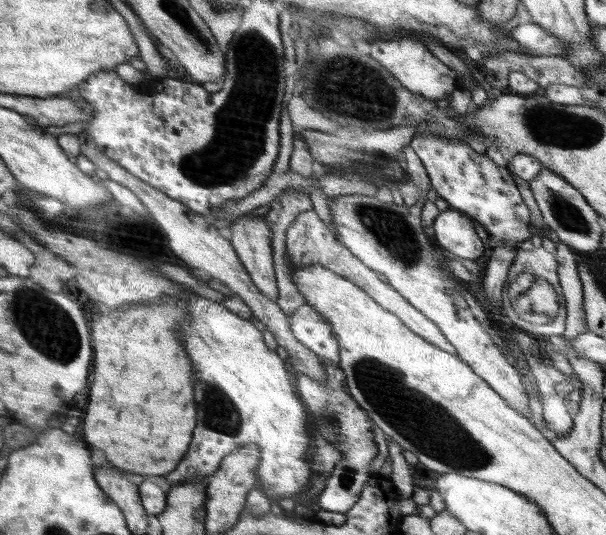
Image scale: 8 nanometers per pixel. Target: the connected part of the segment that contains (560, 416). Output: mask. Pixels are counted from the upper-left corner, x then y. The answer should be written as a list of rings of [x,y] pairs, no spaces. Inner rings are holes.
[[[539,391],[538,395],[542,403],[544,421],[546,426],[555,432],[554,437],[562,438],[568,435],[569,430],[574,428],[574,418],[568,413],[564,404],[569,399],[568,395],[567,398],[558,393],[544,396]]]

